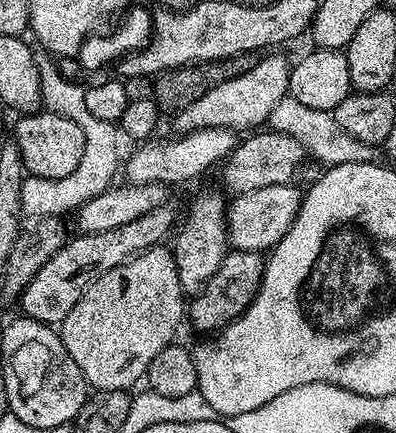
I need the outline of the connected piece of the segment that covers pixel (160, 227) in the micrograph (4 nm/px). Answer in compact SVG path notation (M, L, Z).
M164 204L148 211L148 215L140 215L132 219L132 223L124 223L124 227L116 227L112 231L74 235L71 241L69 238L22 288L21 312L45 325L57 326L66 318L68 311L76 307L84 291L88 291L88 287L96 283L96 279L100 279L100 275L120 267L131 257L146 249L161 246L165 242L162 240L166 236L167 238L171 236L176 221L174 223L174 213L170 208L169 204Z

